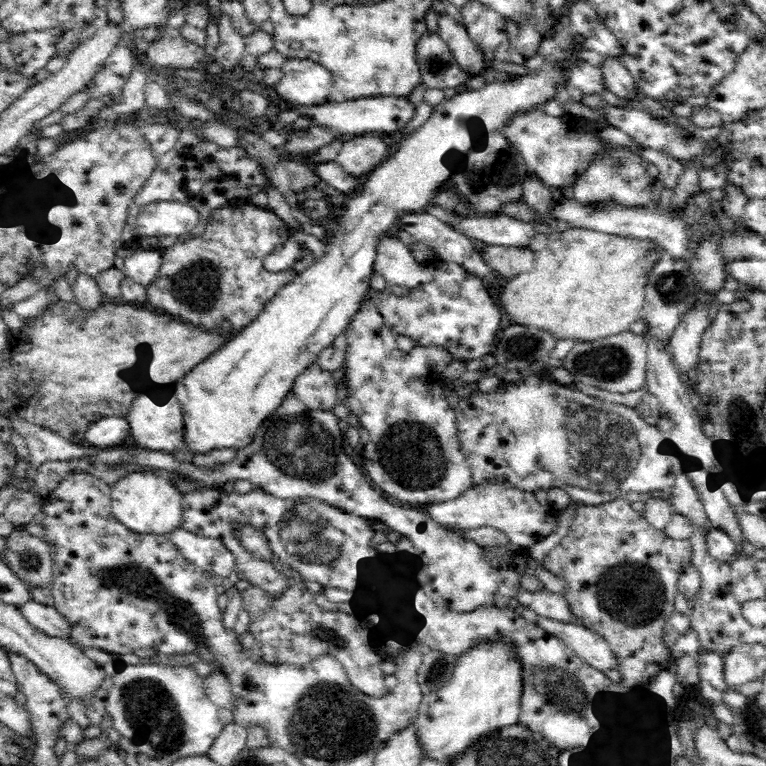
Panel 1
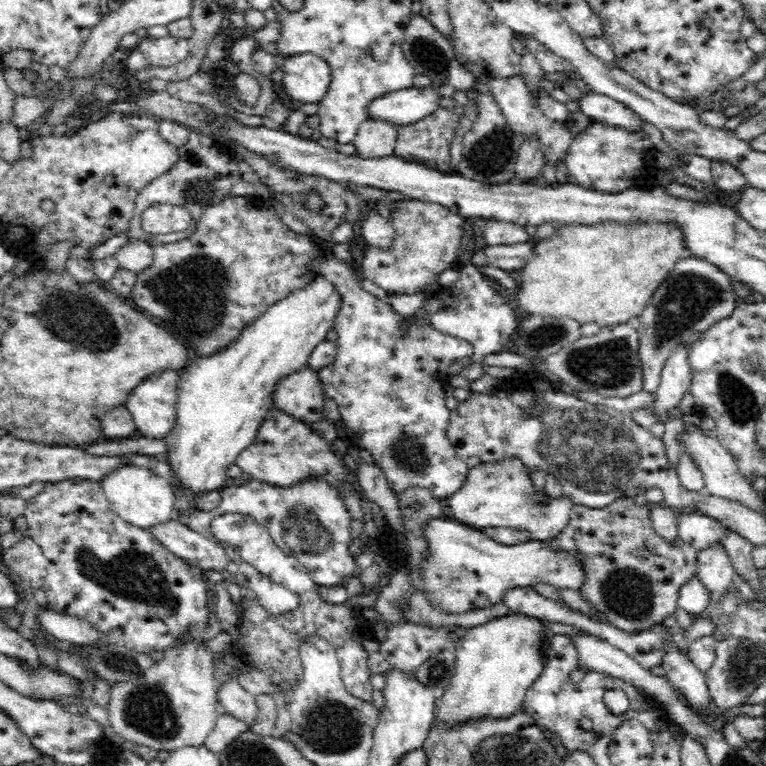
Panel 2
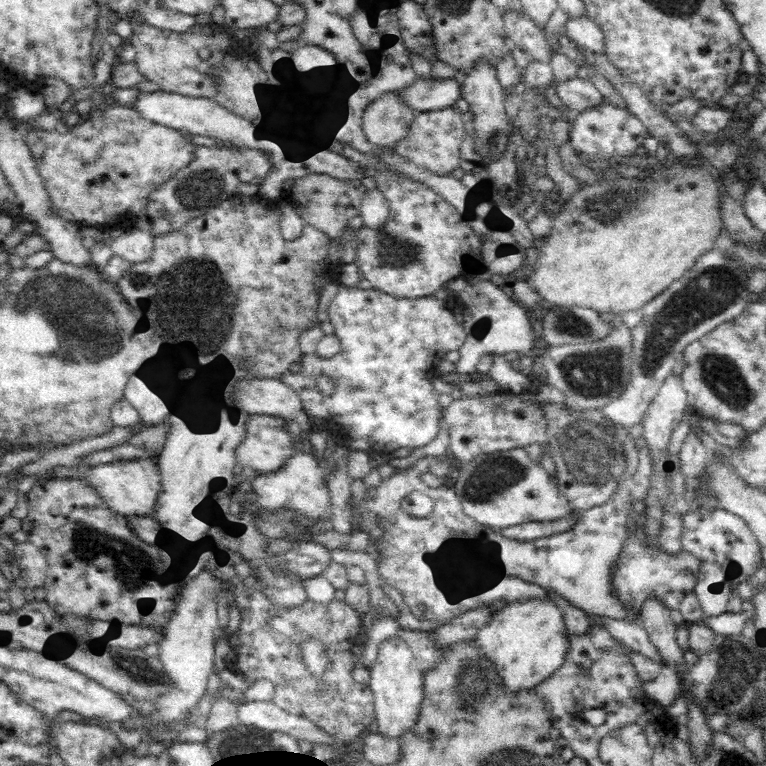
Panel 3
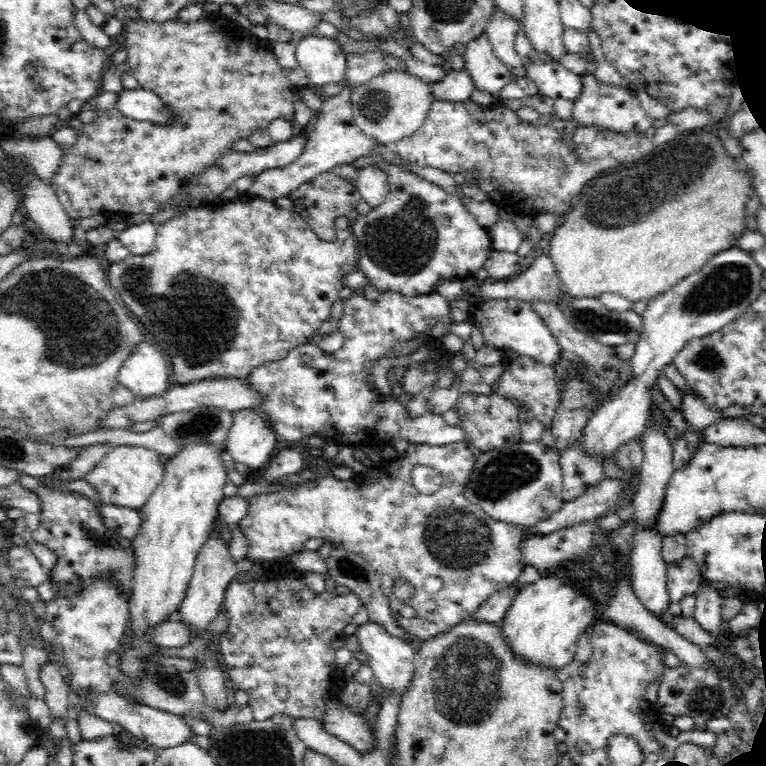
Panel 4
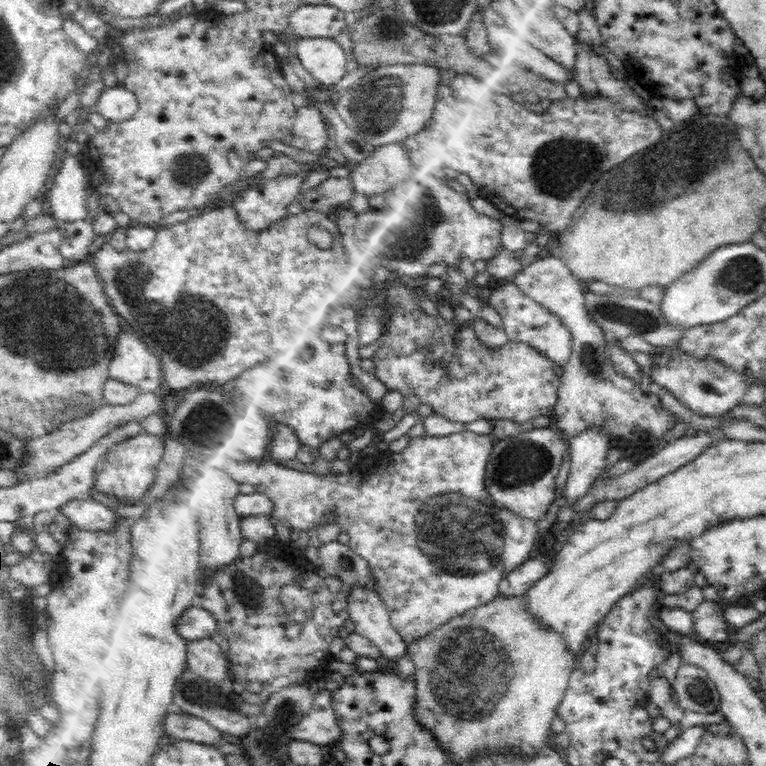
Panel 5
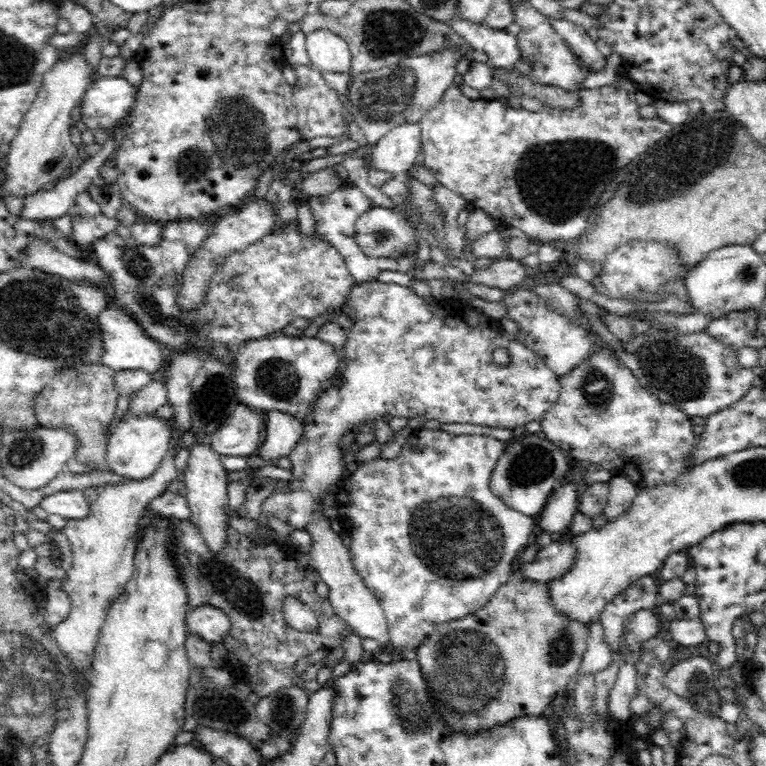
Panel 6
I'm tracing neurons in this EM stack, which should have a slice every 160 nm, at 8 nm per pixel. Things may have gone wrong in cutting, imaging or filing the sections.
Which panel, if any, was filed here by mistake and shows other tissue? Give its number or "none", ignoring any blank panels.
none

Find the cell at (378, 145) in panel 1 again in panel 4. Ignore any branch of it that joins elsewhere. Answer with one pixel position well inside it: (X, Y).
(393, 107)

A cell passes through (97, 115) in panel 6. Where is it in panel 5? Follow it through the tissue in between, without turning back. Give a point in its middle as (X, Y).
(118, 105)

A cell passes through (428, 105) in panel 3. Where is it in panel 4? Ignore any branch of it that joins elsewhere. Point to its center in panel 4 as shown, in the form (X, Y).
(456, 87)

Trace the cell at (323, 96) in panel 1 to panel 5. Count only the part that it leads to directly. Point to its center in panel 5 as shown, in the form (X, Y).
(324, 60)

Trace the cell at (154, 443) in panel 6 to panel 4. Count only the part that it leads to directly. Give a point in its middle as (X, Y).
(126, 479)

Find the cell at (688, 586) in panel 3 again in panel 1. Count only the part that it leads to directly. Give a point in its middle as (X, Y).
(621, 576)

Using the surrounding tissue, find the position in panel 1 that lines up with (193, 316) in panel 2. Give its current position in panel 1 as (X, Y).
(193, 316)

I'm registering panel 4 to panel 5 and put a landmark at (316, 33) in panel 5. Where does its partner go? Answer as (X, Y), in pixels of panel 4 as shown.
(319, 28)

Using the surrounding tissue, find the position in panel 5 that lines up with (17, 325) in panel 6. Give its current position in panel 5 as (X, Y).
(14, 330)

